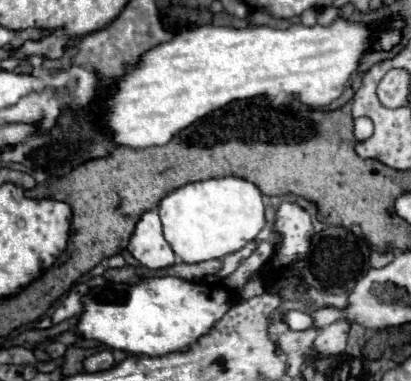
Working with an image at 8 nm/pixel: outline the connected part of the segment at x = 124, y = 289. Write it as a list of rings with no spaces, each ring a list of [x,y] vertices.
[[[148,278],[138,284],[106,284],[102,288],[92,288],[88,296],[82,298],[84,312],[78,322],[78,332],[88,340],[98,340],[110,348],[118,348],[132,354],[162,356],[174,354],[174,350],[186,350],[190,342],[198,342],[202,334],[210,334],[214,322],[234,306],[234,298],[226,288],[208,288],[204,282],[188,282],[182,278]]]

